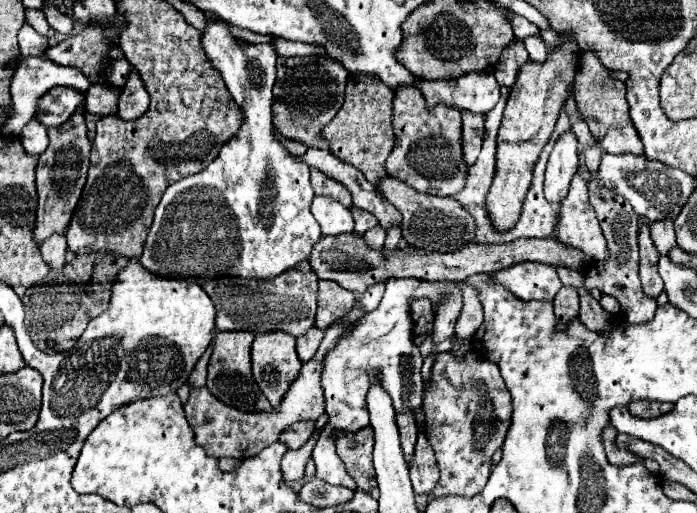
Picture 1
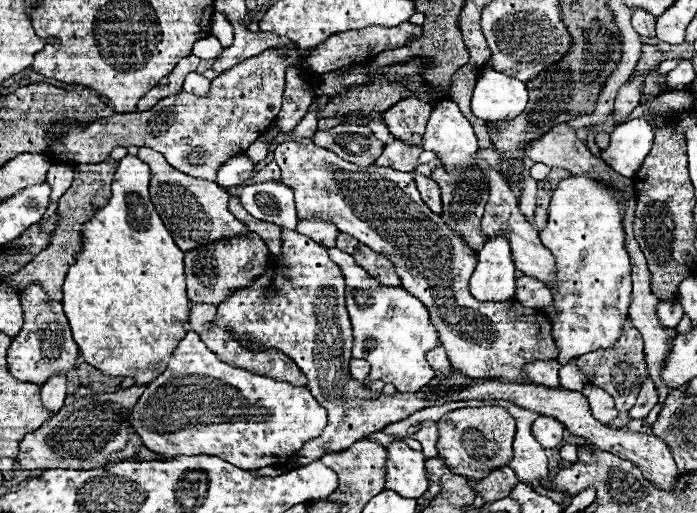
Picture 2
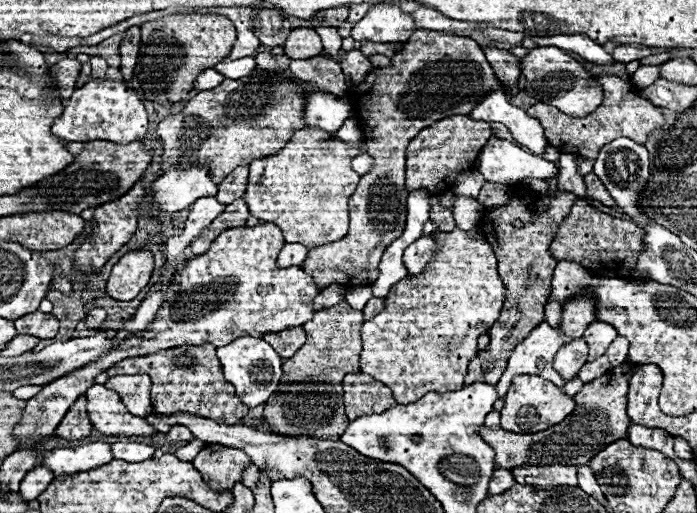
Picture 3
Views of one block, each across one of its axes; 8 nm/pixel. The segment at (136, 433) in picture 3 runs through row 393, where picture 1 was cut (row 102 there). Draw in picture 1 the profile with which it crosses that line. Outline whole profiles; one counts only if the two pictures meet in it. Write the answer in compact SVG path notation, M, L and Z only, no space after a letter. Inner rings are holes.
M92 84L86 94L86 110L92 114L116 114L116 88Z

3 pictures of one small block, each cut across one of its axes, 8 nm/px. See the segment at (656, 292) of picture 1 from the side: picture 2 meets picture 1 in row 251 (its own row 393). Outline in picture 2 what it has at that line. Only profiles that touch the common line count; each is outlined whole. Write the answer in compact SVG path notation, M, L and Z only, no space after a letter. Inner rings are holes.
M648 376L644 380L644 386L640 388L640 394L636 398L636 404L628 410L628 416L632 420L644 420L656 404L658 404L658 394L656 394L656 388L654 388L652 378Z

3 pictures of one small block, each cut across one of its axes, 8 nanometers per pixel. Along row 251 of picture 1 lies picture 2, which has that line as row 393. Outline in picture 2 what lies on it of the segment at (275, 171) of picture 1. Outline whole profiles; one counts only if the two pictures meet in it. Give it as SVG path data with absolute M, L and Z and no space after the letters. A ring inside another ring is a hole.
M190 330L172 352L166 370L148 384L140 402L132 408L130 422L144 440L146 448L152 452L172 458L182 454L208 454L218 456L242 470L258 470L286 462L292 454L296 454L296 450L300 450L300 446L304 446L304 442L316 438L316 434L320 434L326 426L326 408L318 404L306 386L292 386L288 382L260 376L218 360L200 336Z

